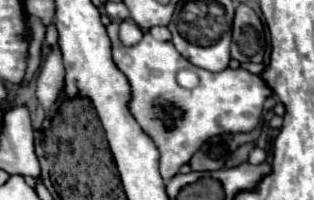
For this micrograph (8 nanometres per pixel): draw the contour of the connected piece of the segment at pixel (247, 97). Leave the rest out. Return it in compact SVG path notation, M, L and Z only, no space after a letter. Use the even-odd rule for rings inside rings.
M112 21L106 29L112 41L114 63L130 83L128 109L142 131L156 143L160 151L160 175L164 181L170 181L210 137L220 133L252 131L258 125L262 105L266 97L272 95L266 83L262 83L260 75L230 67L220 73L200 69L178 55L170 41L156 41L150 33L144 33L138 47L124 49L118 41L118 23ZM179 73L185 73L180 83L177 80ZM160 99L166 99L182 109L182 119L176 121L176 129L166 129L164 115L160 113Z

